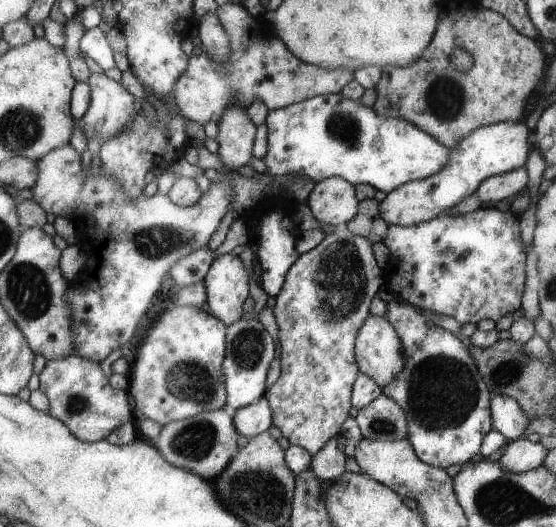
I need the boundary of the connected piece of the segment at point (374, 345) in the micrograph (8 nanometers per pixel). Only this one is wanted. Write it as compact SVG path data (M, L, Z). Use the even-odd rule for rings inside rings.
M368 317L366 323L360 328L355 345L355 357L358 359L359 368L368 377L372 377L376 385L386 387L403 372L406 367L404 361L405 350L402 339L399 337L395 326L384 317Z

